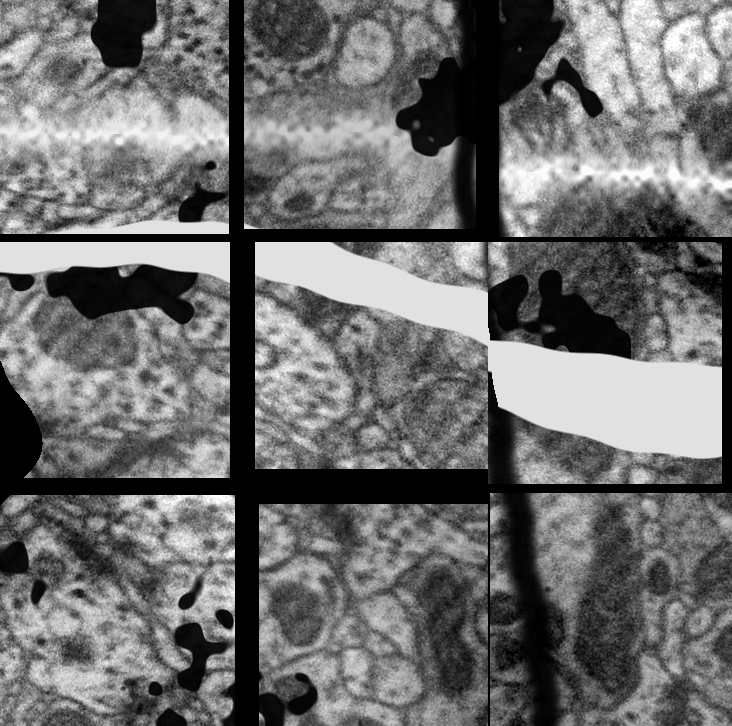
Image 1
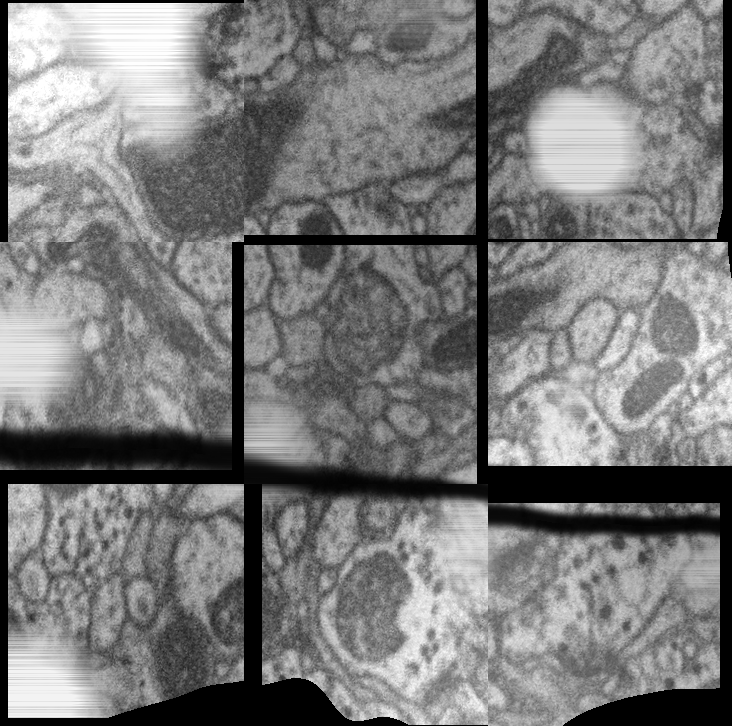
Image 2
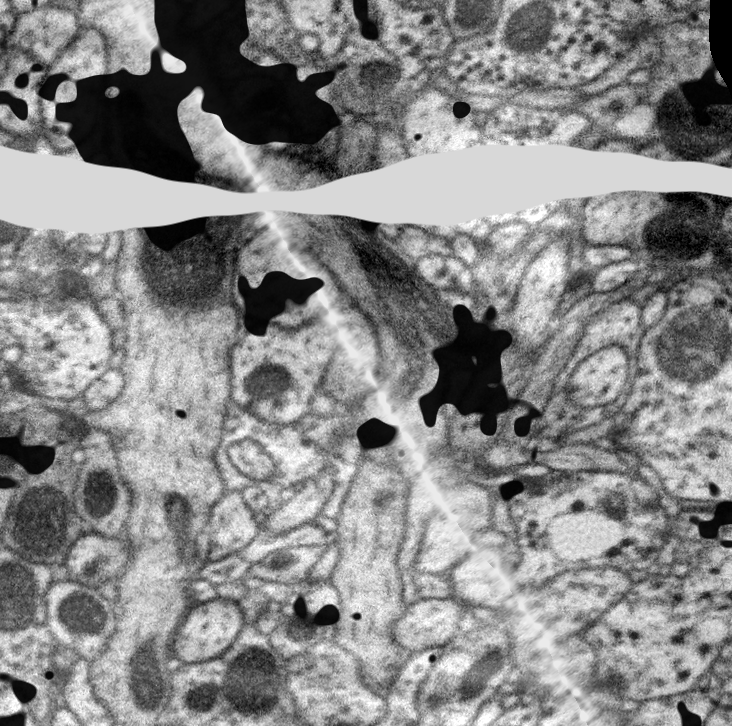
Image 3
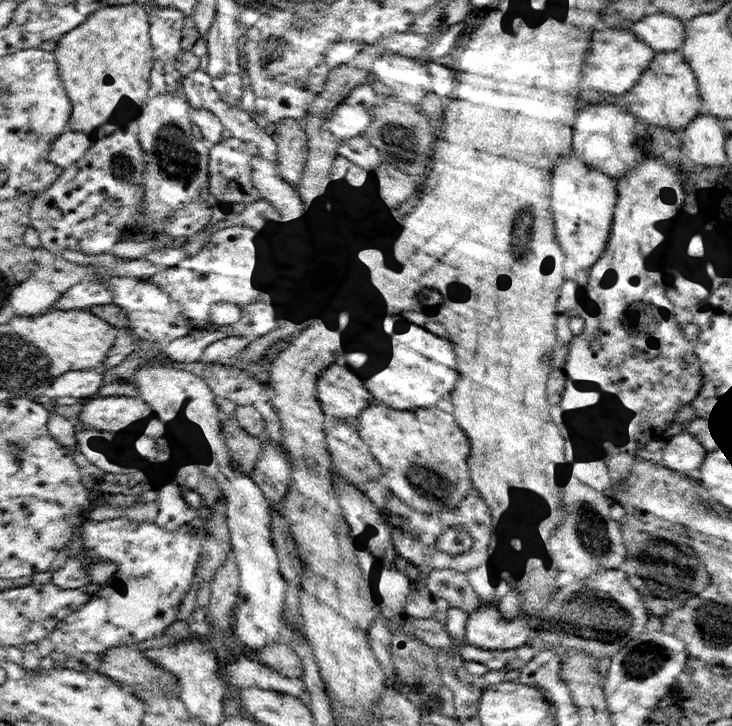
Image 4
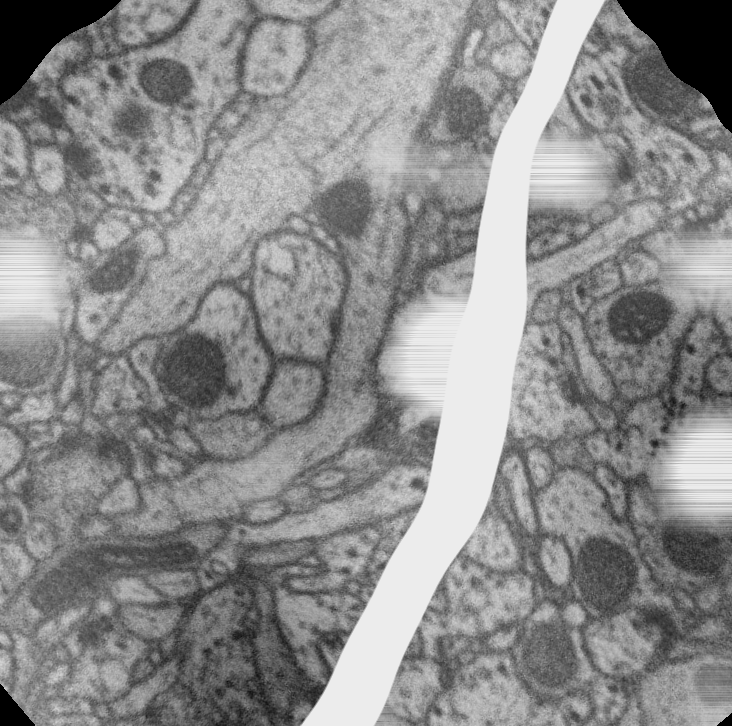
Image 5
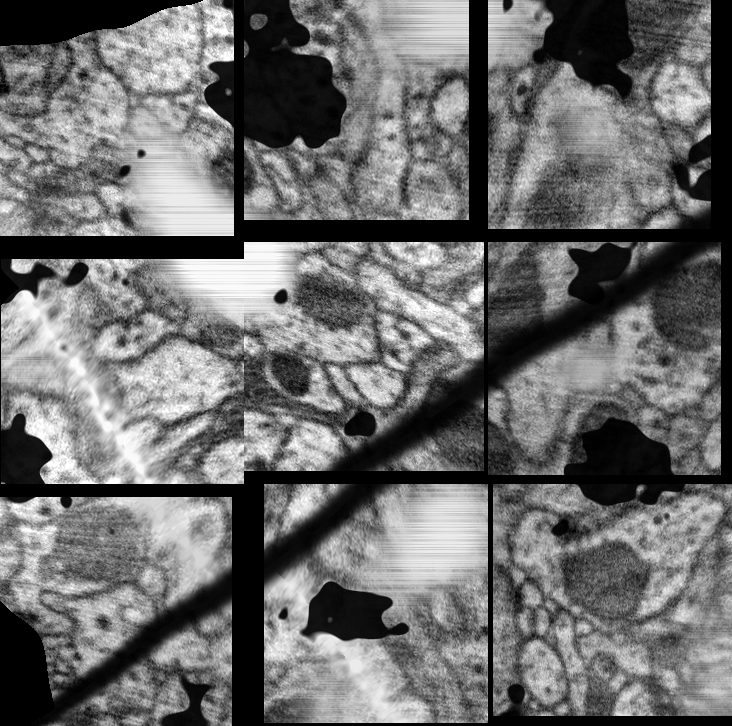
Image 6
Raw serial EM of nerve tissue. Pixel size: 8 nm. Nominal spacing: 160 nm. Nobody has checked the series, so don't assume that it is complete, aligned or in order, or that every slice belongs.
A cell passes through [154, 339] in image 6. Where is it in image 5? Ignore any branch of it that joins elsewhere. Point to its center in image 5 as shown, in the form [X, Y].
[616, 490]

